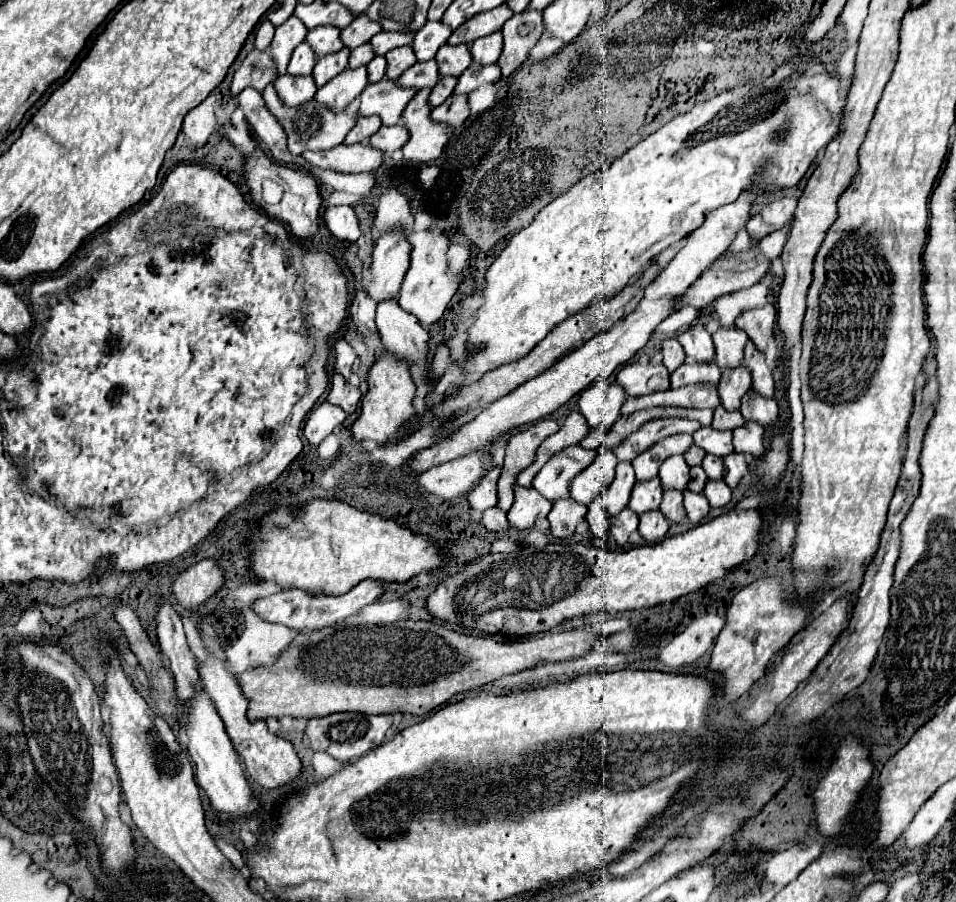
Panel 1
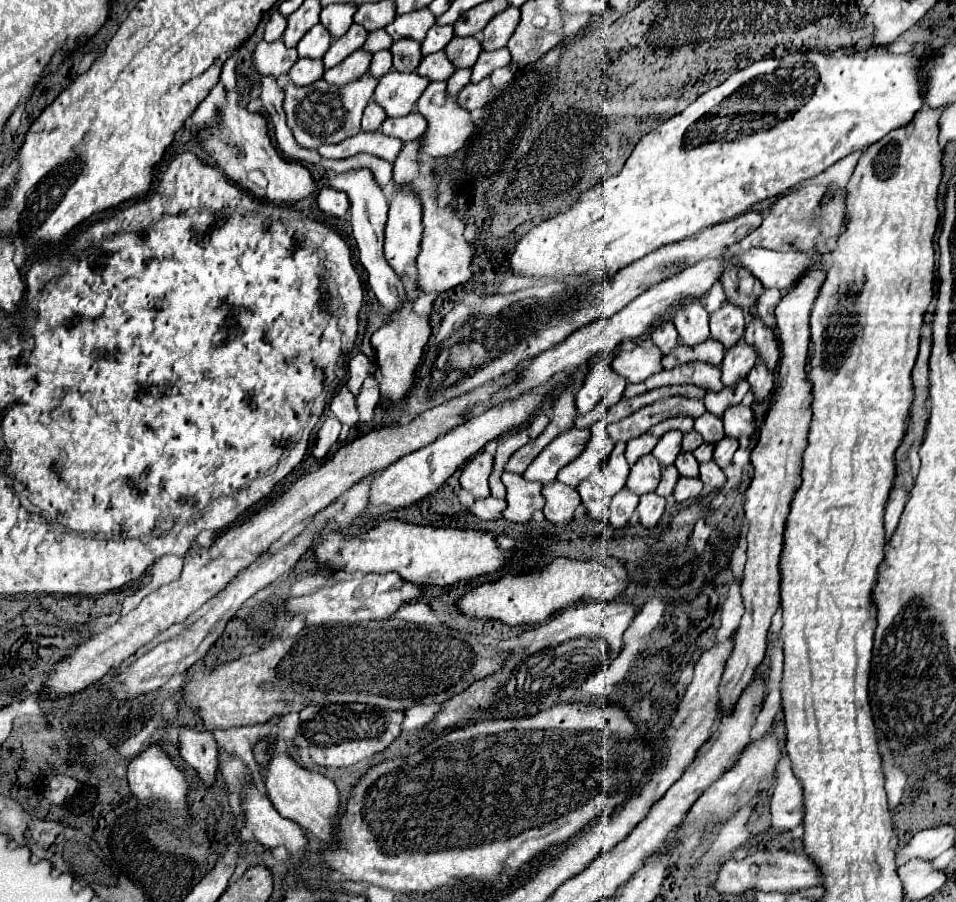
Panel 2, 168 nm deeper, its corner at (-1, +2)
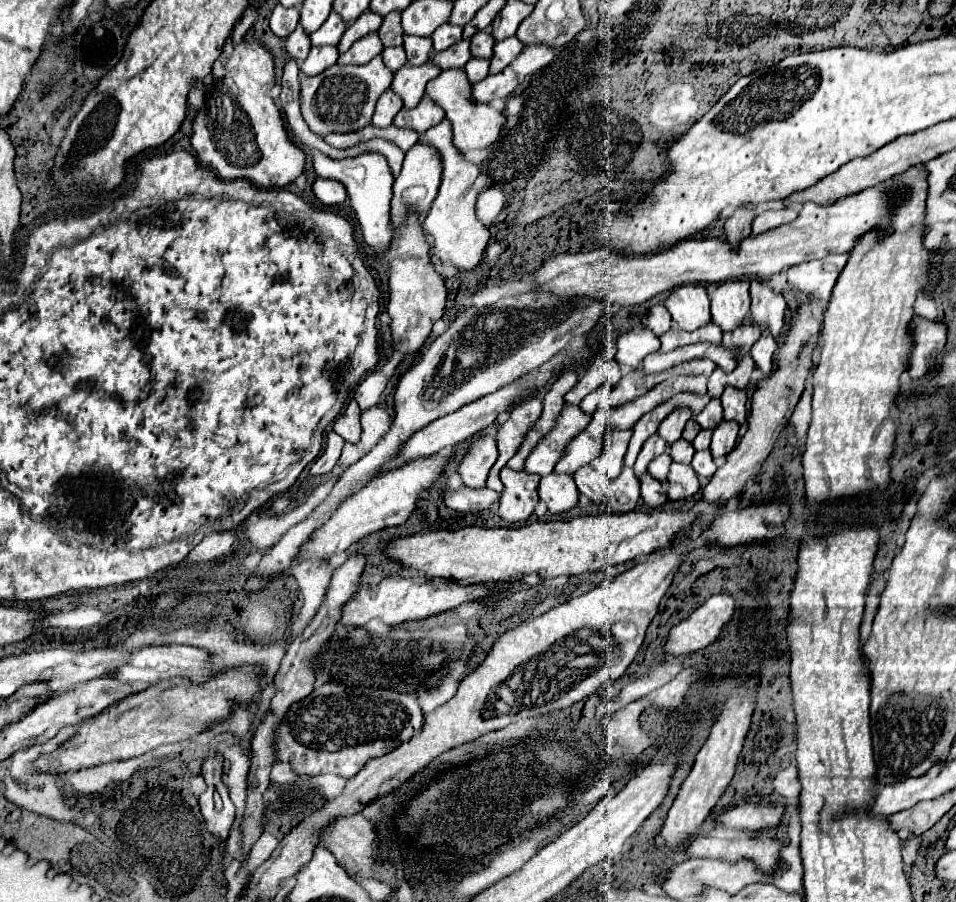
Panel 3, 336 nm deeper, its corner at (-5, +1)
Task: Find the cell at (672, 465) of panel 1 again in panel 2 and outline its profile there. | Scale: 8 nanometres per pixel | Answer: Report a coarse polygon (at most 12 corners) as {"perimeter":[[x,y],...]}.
{"perimeter":[[670,431],[652,455],[662,467],[674,465],[682,451],[682,433]]}

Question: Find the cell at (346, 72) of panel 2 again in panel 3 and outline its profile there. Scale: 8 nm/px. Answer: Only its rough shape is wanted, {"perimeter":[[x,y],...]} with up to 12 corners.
{"perimeter":[[376,32],[354,42],[338,64],[366,64],[382,46]]}

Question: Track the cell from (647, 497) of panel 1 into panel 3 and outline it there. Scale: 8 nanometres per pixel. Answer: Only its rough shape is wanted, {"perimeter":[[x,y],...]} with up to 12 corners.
{"perimeter":[[652,434],[642,446],[634,464],[636,476],[646,472],[646,464],[666,452],[666,442]]}

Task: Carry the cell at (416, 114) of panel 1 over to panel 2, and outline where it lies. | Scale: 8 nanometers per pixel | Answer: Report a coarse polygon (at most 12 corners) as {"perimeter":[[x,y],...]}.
{"perimeter":[[434,81],[416,103],[428,121],[420,153],[458,151],[474,125],[470,113]]}

